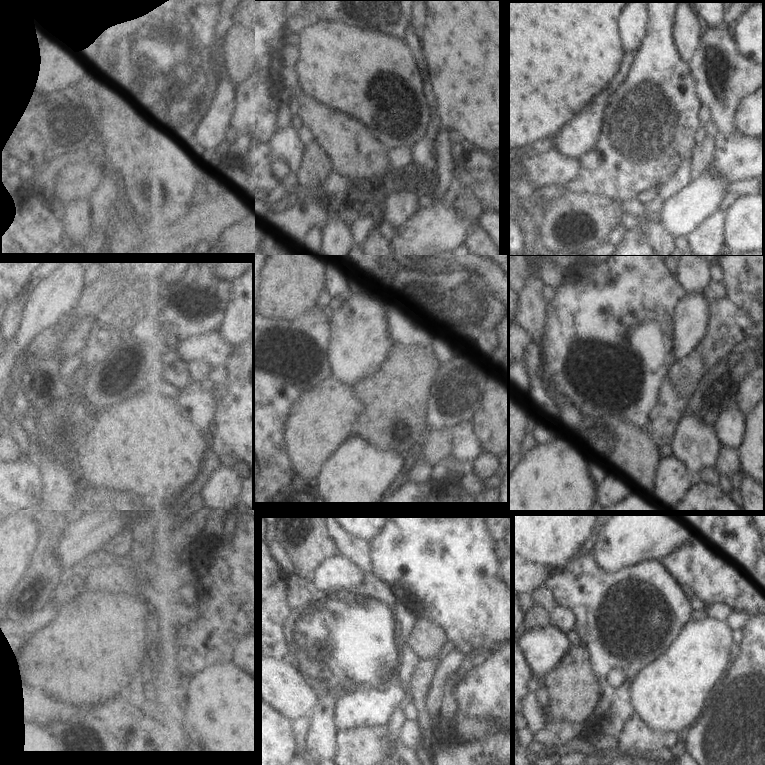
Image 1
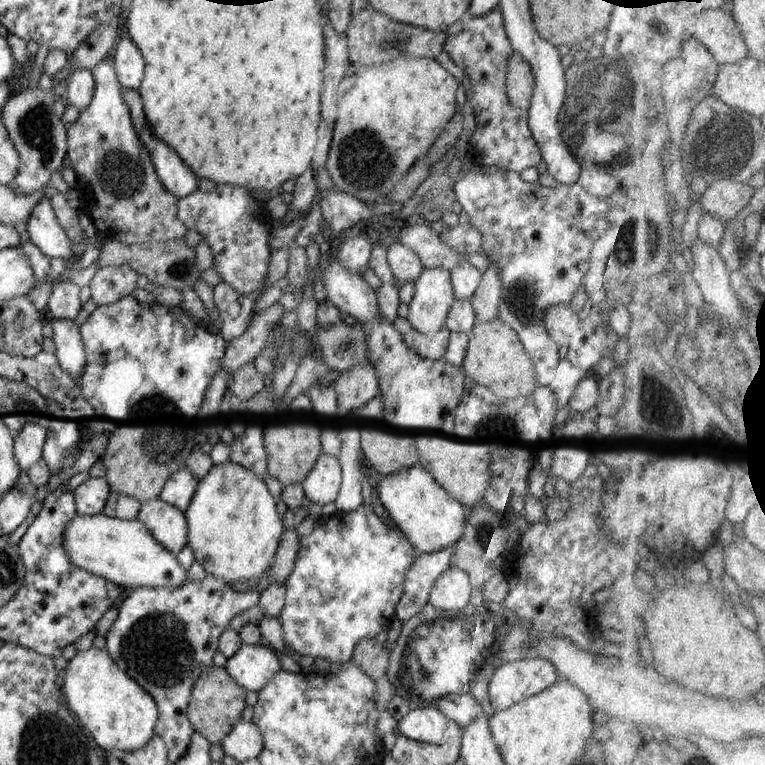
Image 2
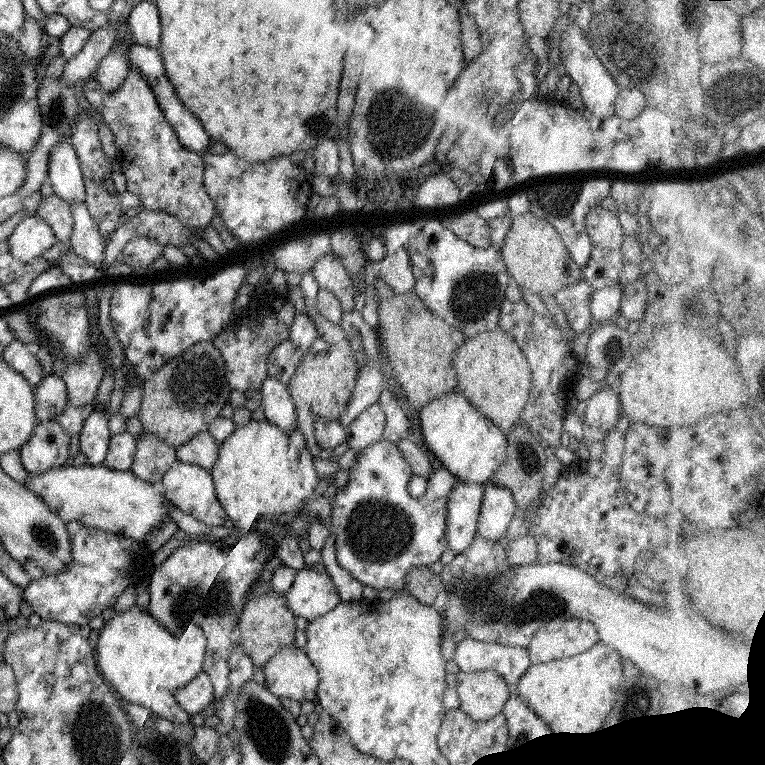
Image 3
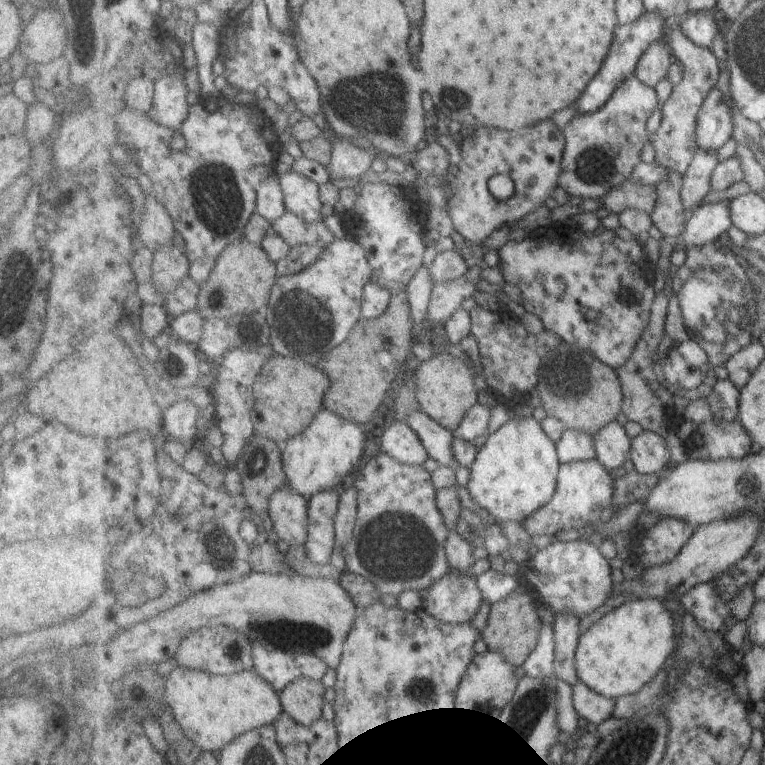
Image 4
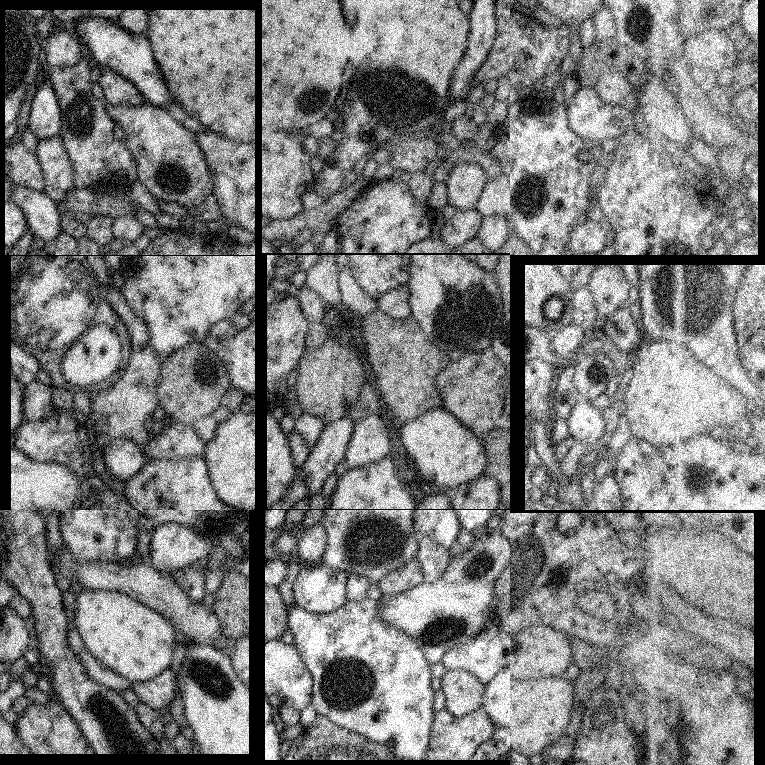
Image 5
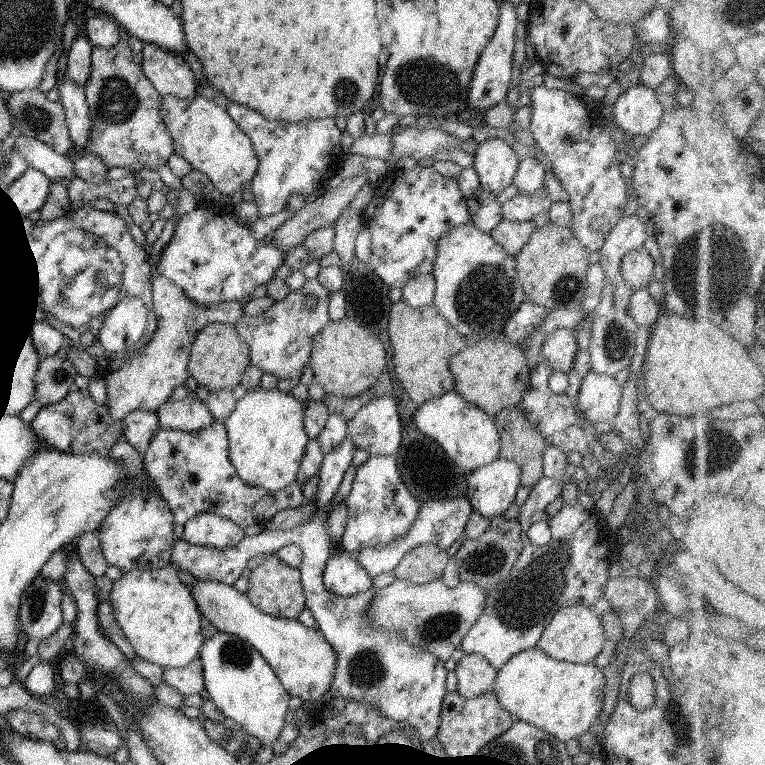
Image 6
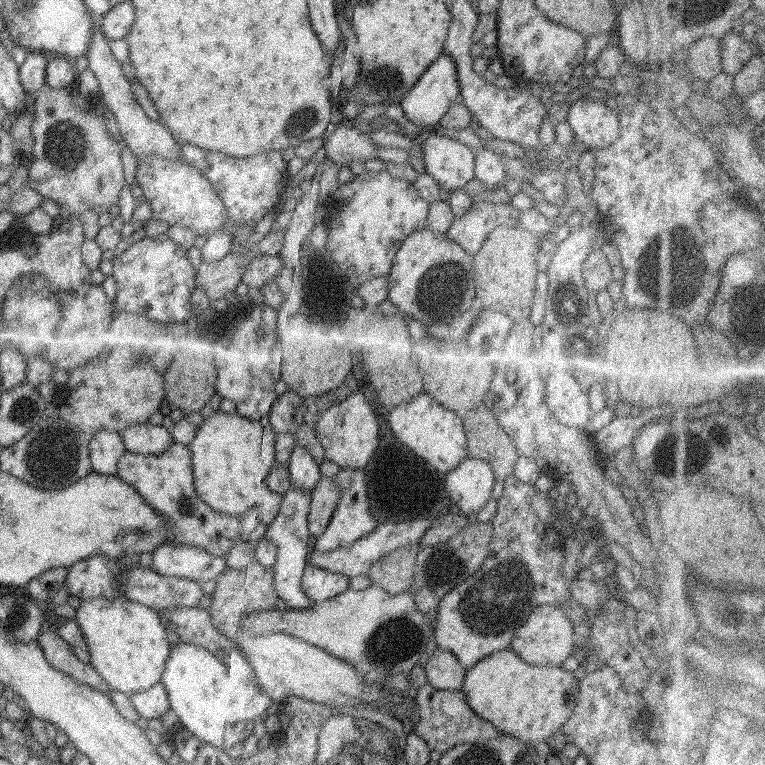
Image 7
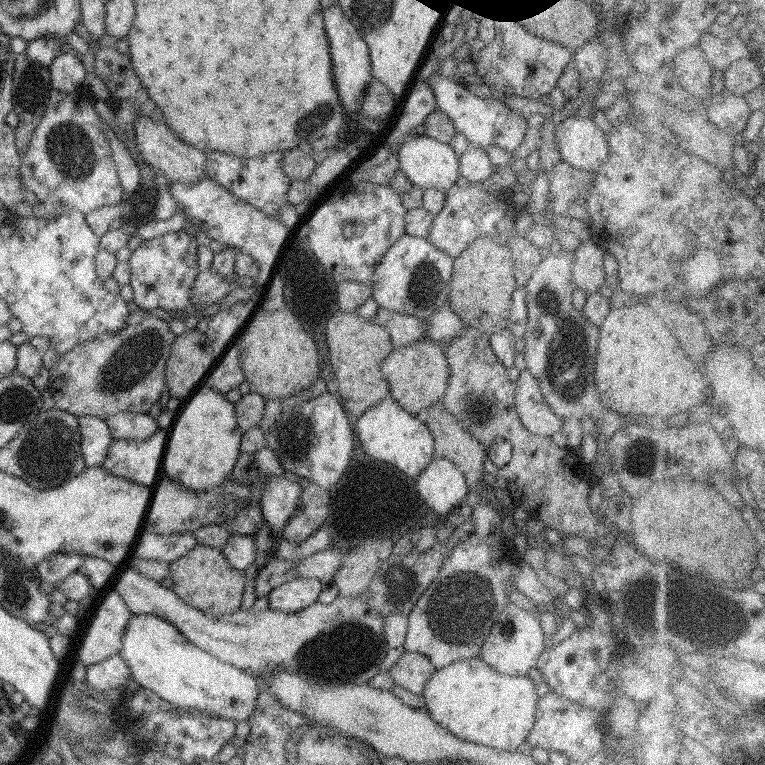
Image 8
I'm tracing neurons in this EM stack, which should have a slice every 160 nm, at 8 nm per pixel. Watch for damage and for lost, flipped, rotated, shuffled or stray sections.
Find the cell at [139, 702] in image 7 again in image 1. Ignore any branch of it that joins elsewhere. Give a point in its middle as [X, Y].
[635, 735]

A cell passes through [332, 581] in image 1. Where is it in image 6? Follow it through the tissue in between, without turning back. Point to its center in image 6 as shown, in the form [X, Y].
[491, 489]

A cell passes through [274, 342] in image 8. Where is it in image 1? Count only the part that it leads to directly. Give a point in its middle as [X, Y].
[498, 421]

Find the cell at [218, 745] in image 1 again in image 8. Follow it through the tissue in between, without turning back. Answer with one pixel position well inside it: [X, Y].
[469, 699]

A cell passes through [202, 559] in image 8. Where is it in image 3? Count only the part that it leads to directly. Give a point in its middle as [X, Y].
[267, 624]

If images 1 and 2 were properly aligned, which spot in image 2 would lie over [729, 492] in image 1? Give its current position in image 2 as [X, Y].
[40, 514]

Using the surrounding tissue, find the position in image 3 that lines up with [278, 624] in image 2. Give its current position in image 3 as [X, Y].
[331, 562]

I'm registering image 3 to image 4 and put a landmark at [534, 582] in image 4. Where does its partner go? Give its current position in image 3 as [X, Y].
[239, 567]

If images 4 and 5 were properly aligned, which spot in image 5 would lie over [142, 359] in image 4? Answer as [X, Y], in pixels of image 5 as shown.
[636, 369]

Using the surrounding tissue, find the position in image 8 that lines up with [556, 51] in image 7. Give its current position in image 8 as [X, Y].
[545, 58]

